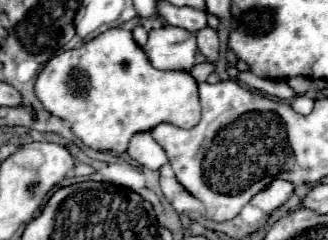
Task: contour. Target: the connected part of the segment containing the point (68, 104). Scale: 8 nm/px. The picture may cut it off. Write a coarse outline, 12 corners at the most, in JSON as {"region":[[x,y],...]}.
{"region":[[123,28],[53,56],[45,110],[89,148],[201,120],[189,72]]}

